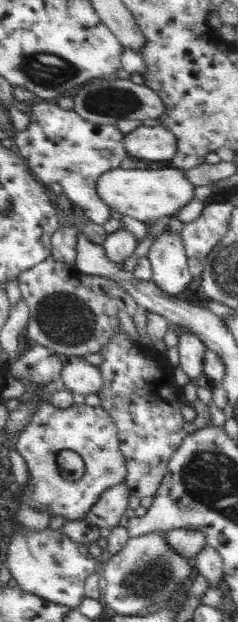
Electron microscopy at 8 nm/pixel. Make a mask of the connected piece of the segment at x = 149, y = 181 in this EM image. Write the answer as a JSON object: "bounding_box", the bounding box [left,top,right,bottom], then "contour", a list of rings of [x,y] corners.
{"bounding_box":[96,165,196,221],"contour":[[[170,165],[164,169],[148,171],[148,169],[112,169],[98,177],[96,191],[100,199],[110,207],[114,215],[130,215],[140,221],[154,221],[160,217],[172,217],[180,207],[188,205],[194,199],[196,185],[188,181],[186,173],[180,169],[172,169]]]}

